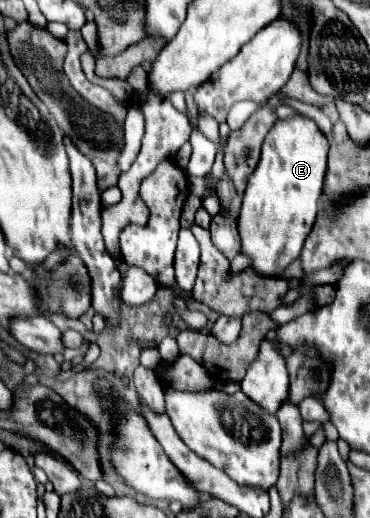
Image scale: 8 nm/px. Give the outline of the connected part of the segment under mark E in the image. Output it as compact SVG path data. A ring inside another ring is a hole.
M310 118L278 120L266 134L260 162L248 178L238 216L240 254L250 258L250 268L260 276L276 278L300 256L324 190L326 156L328 140Z

